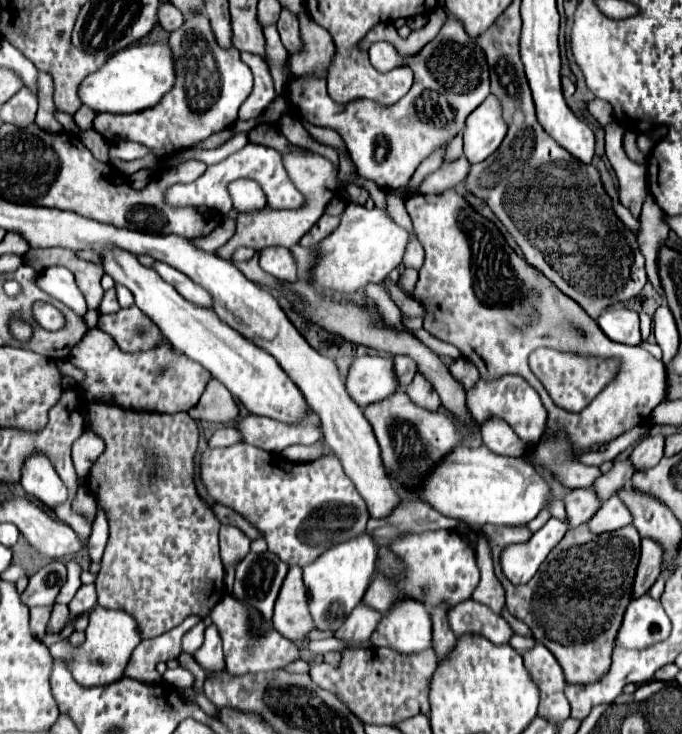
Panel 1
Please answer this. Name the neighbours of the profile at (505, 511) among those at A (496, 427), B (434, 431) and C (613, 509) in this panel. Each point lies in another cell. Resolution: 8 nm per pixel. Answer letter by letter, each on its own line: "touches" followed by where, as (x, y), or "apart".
A: touches (500, 454)
B: touches (436, 467)
C: apart

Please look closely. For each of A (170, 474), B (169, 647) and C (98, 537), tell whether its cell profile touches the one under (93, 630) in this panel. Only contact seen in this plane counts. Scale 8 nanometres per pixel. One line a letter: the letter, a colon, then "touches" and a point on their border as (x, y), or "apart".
A: touches (125, 612)
B: touches (130, 656)
C: apart

